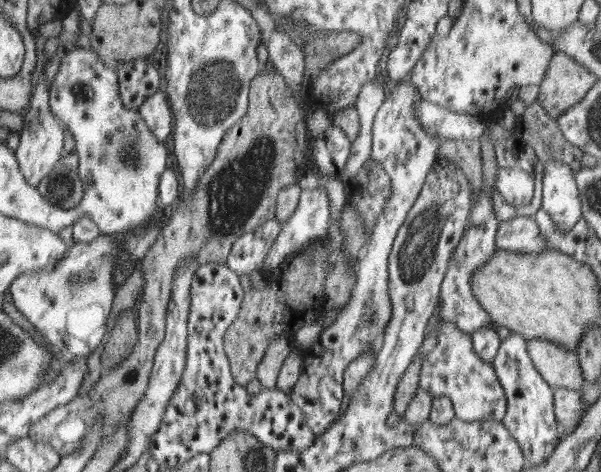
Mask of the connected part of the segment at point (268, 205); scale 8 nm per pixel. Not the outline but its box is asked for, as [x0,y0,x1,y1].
[28,69,307,456]

